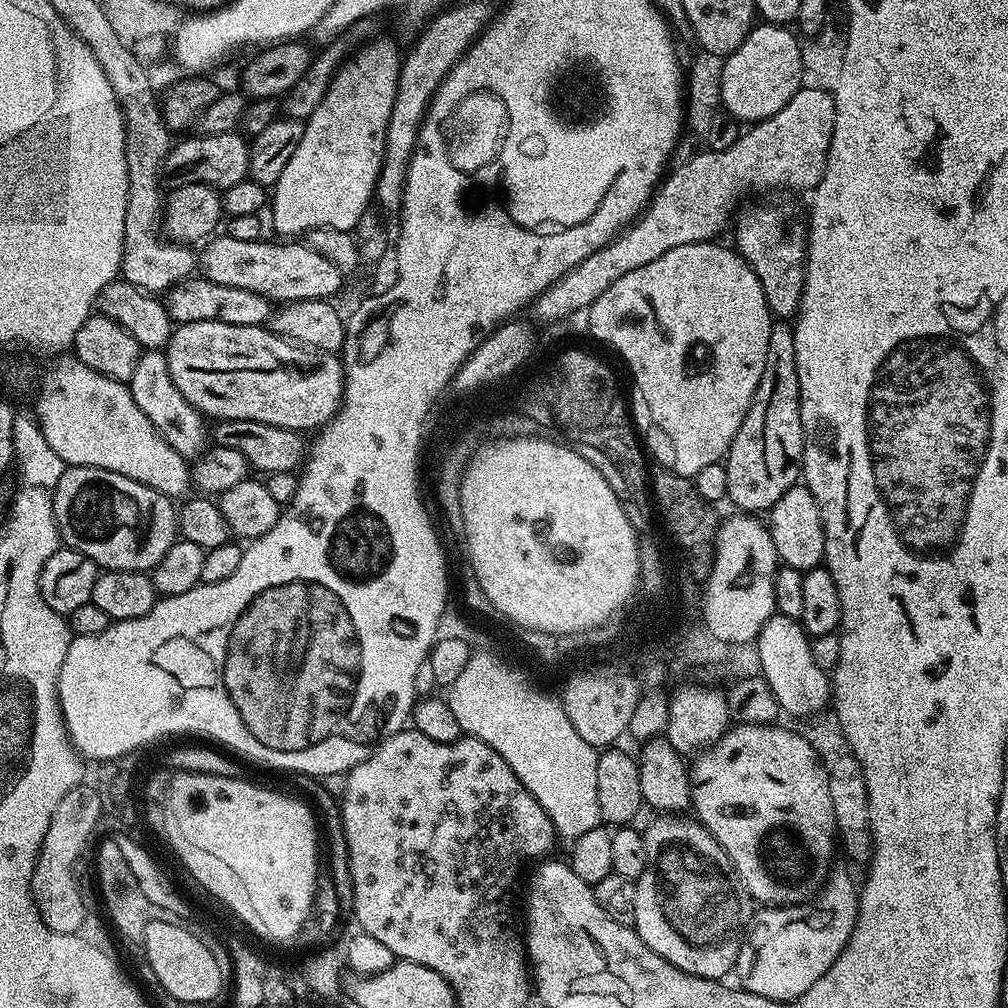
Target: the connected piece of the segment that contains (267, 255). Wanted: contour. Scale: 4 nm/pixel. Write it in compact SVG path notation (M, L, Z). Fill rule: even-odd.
M216 234L203 245L202 272L210 282L218 286L238 286L238 290L254 290L254 294L262 294L273 302L297 302L301 300L331 301L332 295L346 282L346 276L339 272L338 266L330 258L324 257L318 250L304 242L276 242L267 244L261 238L254 242L241 242L238 238L230 238L226 234Z

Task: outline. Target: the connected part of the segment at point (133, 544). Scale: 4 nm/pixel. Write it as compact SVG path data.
M81 464L65 467L58 490L54 490L54 518L61 541L89 556L104 570L148 572L162 562L170 546L178 539L178 508L171 499L142 482L134 482L134 478Z

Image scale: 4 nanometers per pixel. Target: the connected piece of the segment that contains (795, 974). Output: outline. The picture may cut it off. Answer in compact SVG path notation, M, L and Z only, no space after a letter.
M833 871L829 875L827 884L824 885L815 900L794 908L769 908L761 907L755 913L754 919L746 933L746 943L740 950L738 973L744 983L745 993L753 992L764 1000L792 1000L799 1001L834 966L845 947L850 942L856 930L856 923L860 914L860 897L857 885L852 885L852 880L844 872Z

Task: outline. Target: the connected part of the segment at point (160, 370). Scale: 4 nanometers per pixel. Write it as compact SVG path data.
M141 351L138 366L134 366L134 374L126 383L138 410L142 410L146 418L150 418L161 438L174 450L178 450L178 454L185 458L196 458L205 451L204 443L210 440L210 428L204 425L206 417L186 400L182 390L178 390L178 386L174 384L174 378L170 378L168 357L163 351Z

